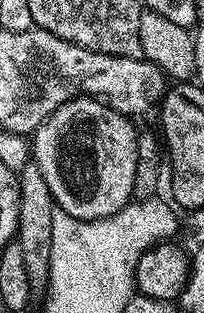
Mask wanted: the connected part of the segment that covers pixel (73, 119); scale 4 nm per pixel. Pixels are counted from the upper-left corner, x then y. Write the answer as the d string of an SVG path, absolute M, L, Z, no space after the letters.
M76 97L58 107L34 131L33 162L41 169L58 210L81 221L93 221L132 202L139 135L131 123L128 116L101 99Z

